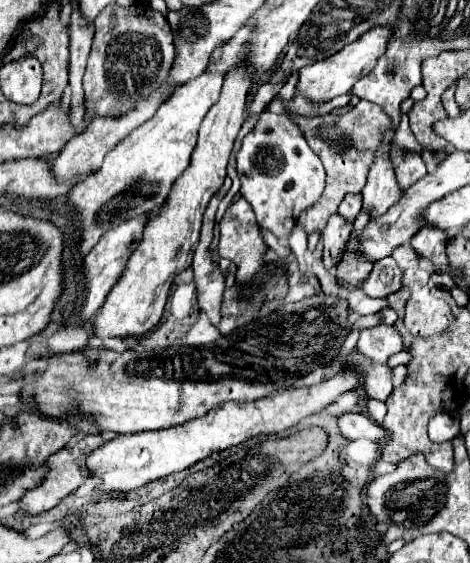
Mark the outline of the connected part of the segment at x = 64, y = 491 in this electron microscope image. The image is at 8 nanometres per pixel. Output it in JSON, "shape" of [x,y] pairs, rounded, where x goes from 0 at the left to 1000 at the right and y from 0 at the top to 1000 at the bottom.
{"shape":[[[196,771],[196,774],[166,774],[162,782],[145,785],[145,792],[136,792],[128,803],[111,806],[102,813],[102,845],[94,849],[94,856],[64,870],[64,877],[55,877],[43,892],[47,892],[47,909],[60,913],[85,913],[98,909],[106,902],[115,902],[128,888],[136,888],[145,877],[153,877],[166,863],[174,863],[183,856],[183,849],[191,845],[191,835],[183,831],[183,813],[191,810],[191,803],[200,803],[204,796],[213,796],[221,789],[217,771]]]}

